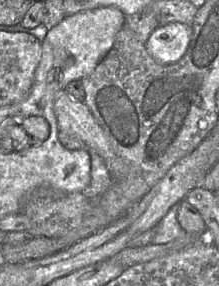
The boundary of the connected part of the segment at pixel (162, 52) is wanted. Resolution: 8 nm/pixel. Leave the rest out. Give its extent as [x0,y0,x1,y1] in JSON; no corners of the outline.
[145,22,193,65]

